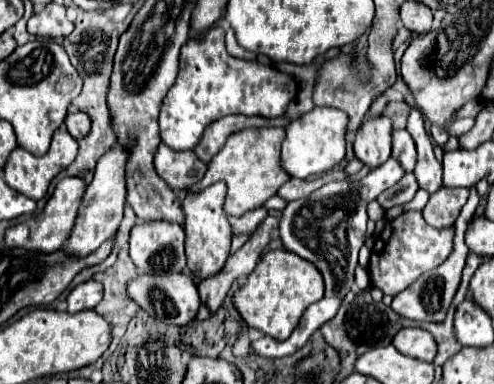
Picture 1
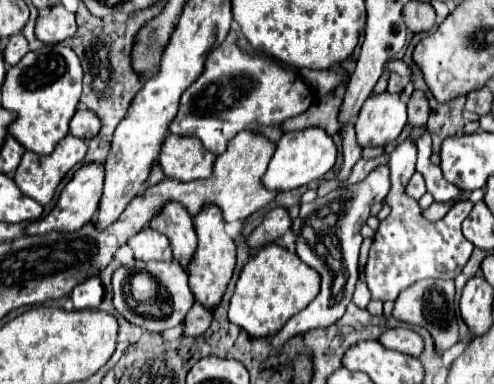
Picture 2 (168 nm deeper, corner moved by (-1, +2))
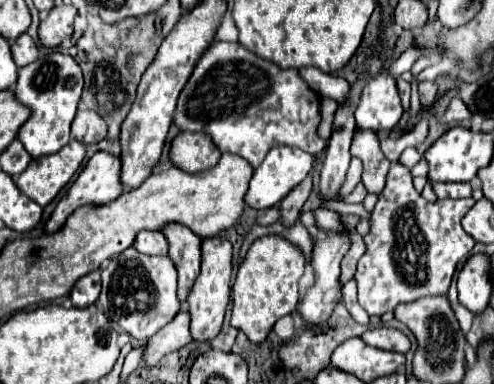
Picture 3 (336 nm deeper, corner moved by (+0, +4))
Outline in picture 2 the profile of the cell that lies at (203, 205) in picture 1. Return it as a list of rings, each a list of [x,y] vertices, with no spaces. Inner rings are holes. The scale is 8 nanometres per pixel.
[[[205,205],[195,217],[195,233],[199,239],[199,245],[187,265],[187,273],[189,273],[189,287],[195,293],[197,301],[203,301],[207,307],[217,307],[227,283],[233,275],[233,267],[235,267],[235,243],[233,239],[225,233],[225,221],[223,215],[219,211],[219,207],[215,205]]]

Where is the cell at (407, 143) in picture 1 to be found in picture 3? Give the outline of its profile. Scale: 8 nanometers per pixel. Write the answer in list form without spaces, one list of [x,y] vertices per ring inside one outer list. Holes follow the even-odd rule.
[[[392,163],[386,179],[386,187],[380,193],[380,199],[370,215],[370,231],[364,235],[366,253],[358,261],[356,283],[358,283],[358,301],[368,311],[368,315],[384,315],[394,311],[402,303],[412,303],[422,297],[446,295],[456,265],[462,257],[470,253],[474,247],[474,239],[462,229],[460,221],[464,213],[476,201],[470,199],[440,199],[440,205],[426,201],[412,185],[410,169],[402,169],[402,165]]]

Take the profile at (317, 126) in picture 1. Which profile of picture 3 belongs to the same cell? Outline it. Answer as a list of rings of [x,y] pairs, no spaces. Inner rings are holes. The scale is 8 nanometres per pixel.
[[[278,145],[278,147],[270,149],[270,153],[262,161],[262,165],[258,169],[254,169],[254,175],[250,179],[250,189],[244,197],[246,205],[252,209],[270,209],[270,207],[278,205],[310,173],[312,163],[314,163],[314,155],[304,153],[298,147]]]

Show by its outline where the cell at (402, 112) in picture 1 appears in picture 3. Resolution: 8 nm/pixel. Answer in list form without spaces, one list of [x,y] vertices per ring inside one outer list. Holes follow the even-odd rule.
[[[420,81],[420,103],[424,107],[432,105],[436,93],[438,93],[438,85],[434,81]]]

